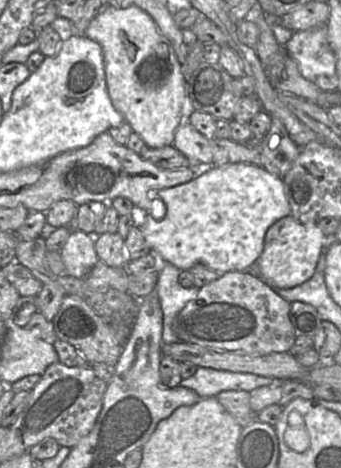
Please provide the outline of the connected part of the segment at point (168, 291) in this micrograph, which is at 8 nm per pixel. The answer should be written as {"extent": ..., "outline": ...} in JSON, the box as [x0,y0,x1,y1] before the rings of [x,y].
{"extent":[156,260,200,344],"outline":[[[159,260],[157,272],[156,290],[163,312],[162,339],[164,344],[177,343],[179,340],[173,331],[174,319],[197,296],[200,289],[196,286],[182,287],[178,281],[180,270],[168,262]]]}

